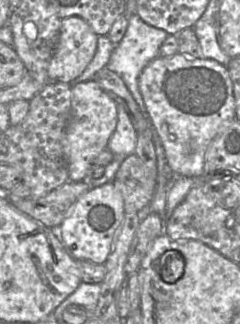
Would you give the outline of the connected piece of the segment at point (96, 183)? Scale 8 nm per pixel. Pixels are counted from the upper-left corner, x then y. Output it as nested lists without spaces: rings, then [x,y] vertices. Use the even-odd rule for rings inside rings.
[[[117,104],[118,120],[114,133],[110,137],[107,150],[113,154],[113,160],[105,167],[101,177],[84,181],[91,187],[99,187],[114,179],[124,157],[135,154],[138,132],[130,114]]]

